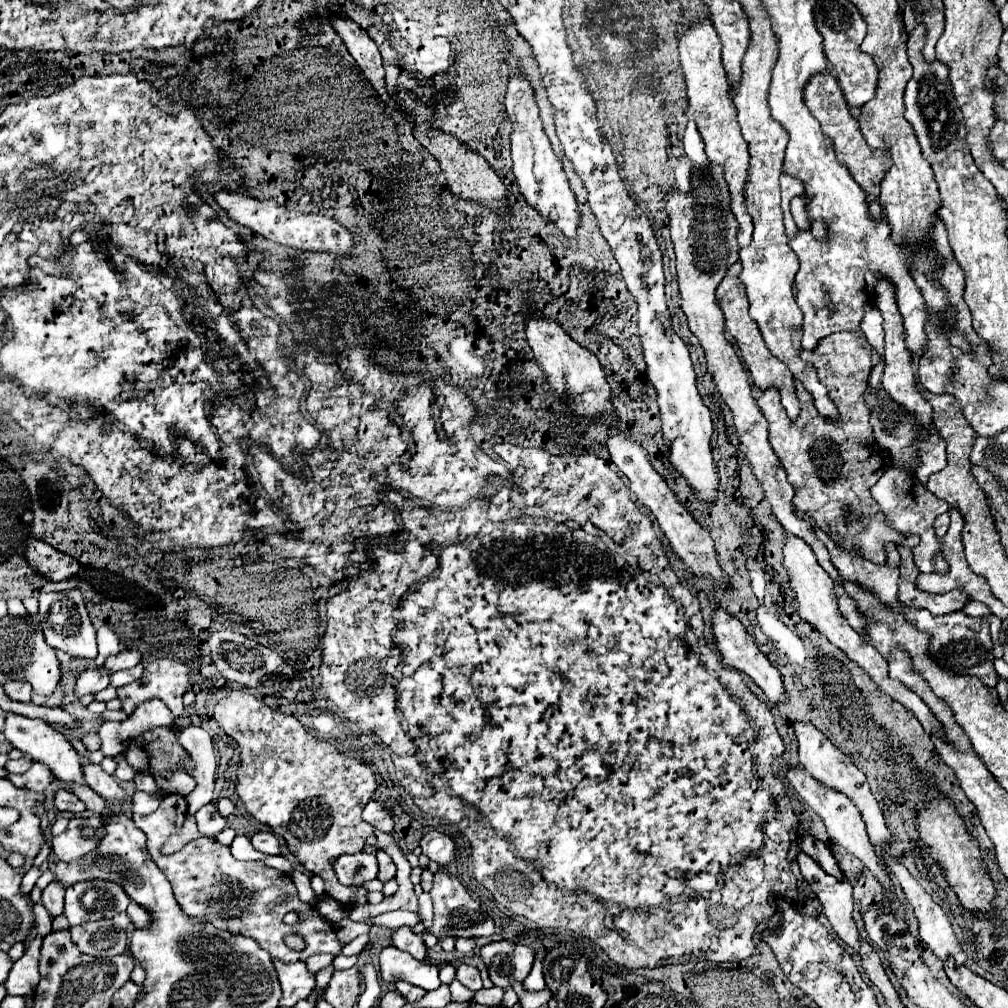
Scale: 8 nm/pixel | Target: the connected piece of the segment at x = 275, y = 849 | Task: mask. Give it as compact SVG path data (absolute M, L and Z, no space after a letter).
M256 832L252 838L252 844L258 852L264 852L264 854L280 854L280 846L278 846L278 840L272 832Z

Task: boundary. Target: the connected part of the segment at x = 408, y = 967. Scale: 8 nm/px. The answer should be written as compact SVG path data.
M388 946L380 954L380 978L384 982L404 980L408 984L420 986L424 990L436 990L442 982L438 978L438 968L426 962L414 960L410 954Z

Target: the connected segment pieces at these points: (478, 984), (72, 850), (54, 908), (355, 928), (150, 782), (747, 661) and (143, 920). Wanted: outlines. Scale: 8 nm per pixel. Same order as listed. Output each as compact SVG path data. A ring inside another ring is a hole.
M460 964L460 966L456 968L456 980L462 982L466 988L470 988L470 990L474 990L474 992L482 988L482 980L480 980L478 968L468 966L468 964Z
M72 818L68 822L68 828L52 838L52 850L58 856L58 860L72 860L80 858L96 844L102 836L102 820L100 818Z
M52 882L42 892L42 906L52 914L60 916L64 912L64 892L66 888L60 882Z
M344 918L342 922L336 924L336 938L338 938L340 944L344 946L344 944L352 942L356 936L370 932L370 928L372 928L372 924L356 924L356 922Z
M138 772L134 776L134 784L138 790L144 790L144 792L158 792L158 786L152 778L152 774L144 774L144 772Z
M714 600L714 612L712 612L712 636L714 636L714 642L716 642L716 648L720 650L722 654L722 662L730 668L736 668L744 674L748 674L762 690L764 694L772 700L772 702L782 702L786 698L786 690L784 690L784 684L782 684L782 678L780 678L780 672L770 664L770 660L760 652L760 648L756 646L754 638L746 632L746 628L742 626L742 622L732 616L728 610L720 608Z
M130 904L128 906L128 916L130 916L130 920L132 920L132 924L136 928L144 928L148 924L148 914L138 904Z

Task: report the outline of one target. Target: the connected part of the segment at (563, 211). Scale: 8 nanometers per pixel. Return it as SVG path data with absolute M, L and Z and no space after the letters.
M512 72L508 90L506 90L506 114L514 124L512 132L512 160L514 160L514 176L518 180L520 192L526 202L534 206L542 216L554 222L558 228L566 228L566 236L576 236L578 228L578 204L568 186L568 178L562 170L562 162L552 150L548 136L544 134L542 120L538 116L538 106L534 100L534 88L530 80L522 72Z

